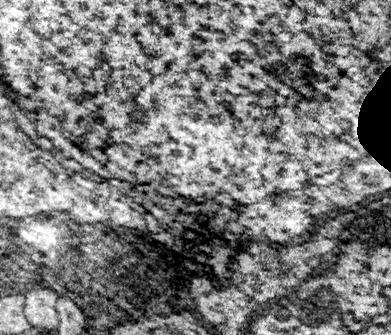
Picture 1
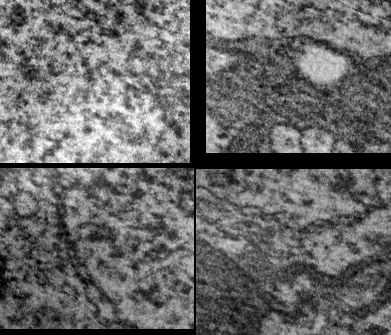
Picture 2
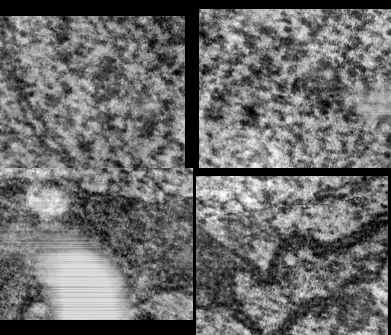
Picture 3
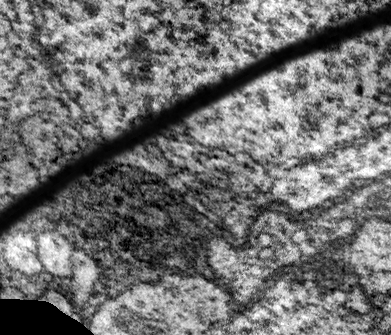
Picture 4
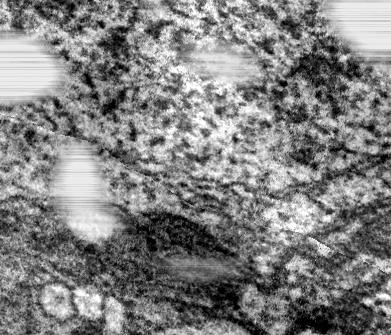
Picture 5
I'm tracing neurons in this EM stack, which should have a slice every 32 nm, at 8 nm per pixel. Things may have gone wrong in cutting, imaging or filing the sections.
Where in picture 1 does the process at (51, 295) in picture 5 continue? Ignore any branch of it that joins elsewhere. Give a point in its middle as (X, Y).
(8, 317)

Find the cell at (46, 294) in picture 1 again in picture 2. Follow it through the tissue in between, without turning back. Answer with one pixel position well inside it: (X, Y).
(318, 144)

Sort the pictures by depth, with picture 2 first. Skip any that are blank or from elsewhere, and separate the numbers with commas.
2, 5, 4, 3, 1

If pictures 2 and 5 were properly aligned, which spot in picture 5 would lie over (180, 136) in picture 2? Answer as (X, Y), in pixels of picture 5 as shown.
(336, 112)

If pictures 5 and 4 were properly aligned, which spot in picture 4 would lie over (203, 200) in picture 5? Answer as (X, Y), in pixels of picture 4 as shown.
(210, 172)

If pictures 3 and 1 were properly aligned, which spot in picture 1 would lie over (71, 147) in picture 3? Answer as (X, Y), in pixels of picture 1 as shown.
(63, 148)

